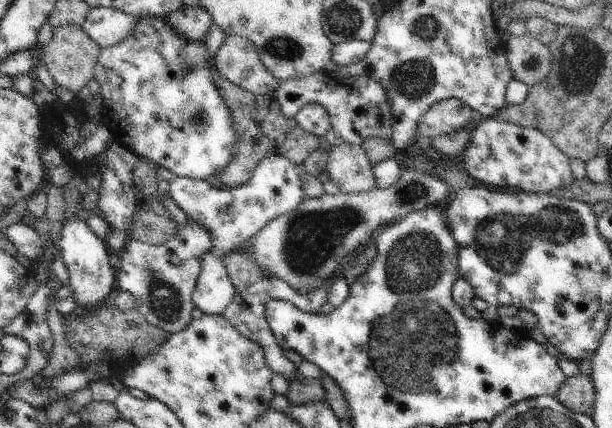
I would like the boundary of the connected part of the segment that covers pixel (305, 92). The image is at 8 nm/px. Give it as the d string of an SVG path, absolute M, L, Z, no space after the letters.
M329 61L328 66L302 78L290 78L280 82L274 95L278 100L280 110L286 118L295 118L305 103L320 103L329 114L330 126L324 138L332 147L348 143L361 146L368 138L391 140L392 110L388 102L387 92L369 76L342 76L334 72L335 65Z

